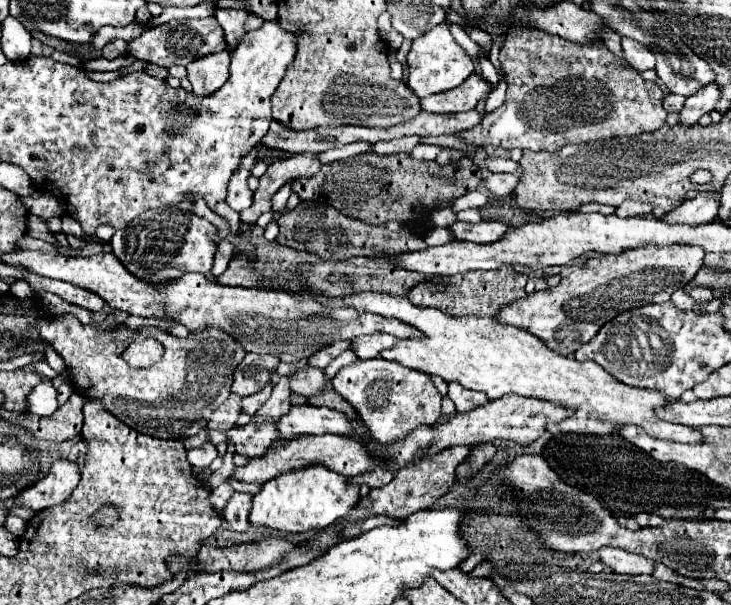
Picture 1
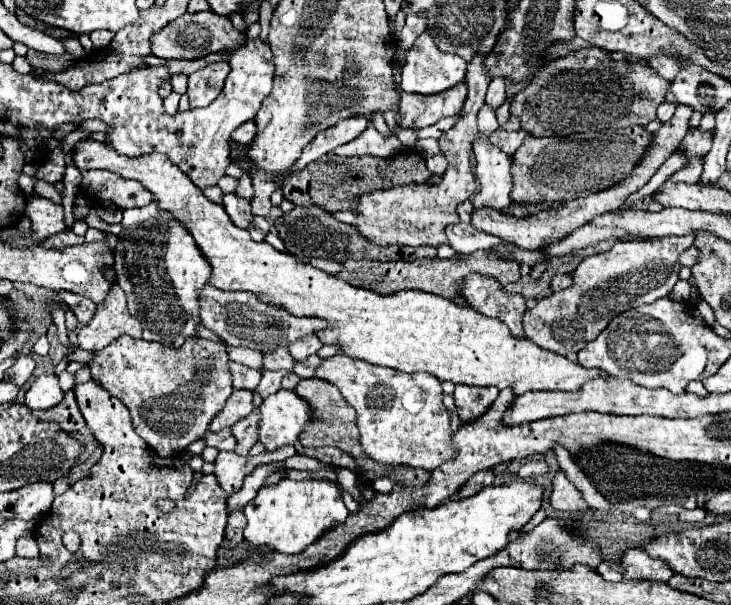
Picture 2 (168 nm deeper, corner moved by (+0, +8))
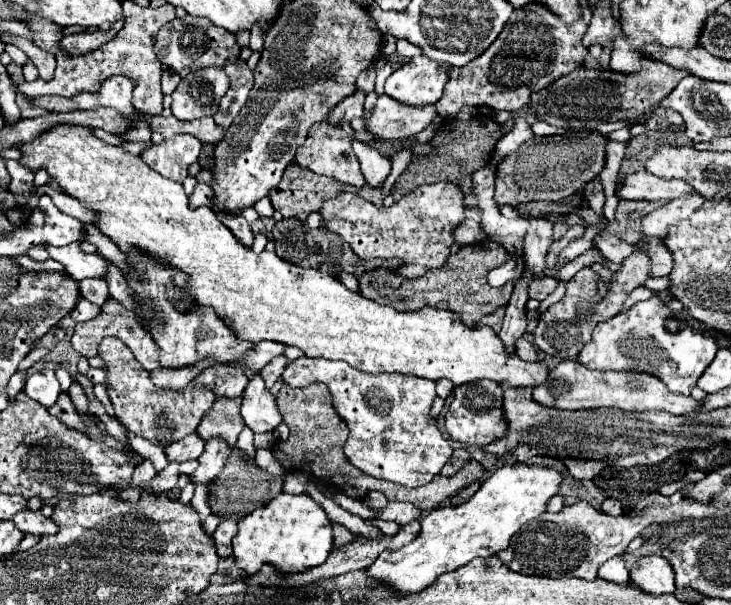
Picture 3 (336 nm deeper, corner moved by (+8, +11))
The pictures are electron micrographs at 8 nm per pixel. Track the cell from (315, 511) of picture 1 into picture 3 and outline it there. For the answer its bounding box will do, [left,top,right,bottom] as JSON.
[233,492,333,574]

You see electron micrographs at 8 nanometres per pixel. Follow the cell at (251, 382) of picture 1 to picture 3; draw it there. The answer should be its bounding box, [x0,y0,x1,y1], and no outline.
[195,364,249,398]

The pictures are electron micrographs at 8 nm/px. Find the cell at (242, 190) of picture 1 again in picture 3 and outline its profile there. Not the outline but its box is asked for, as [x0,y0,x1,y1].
[221,212,253,248]

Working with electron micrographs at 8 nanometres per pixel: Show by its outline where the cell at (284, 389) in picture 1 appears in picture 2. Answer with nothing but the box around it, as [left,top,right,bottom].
[231,411,259,457]

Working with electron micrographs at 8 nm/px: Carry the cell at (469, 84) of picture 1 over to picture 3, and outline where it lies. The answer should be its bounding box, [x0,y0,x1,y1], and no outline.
[367,94,437,140]

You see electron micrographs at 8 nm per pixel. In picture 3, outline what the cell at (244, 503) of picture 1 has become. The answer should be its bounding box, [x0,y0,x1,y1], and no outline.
[213,518,237,556]

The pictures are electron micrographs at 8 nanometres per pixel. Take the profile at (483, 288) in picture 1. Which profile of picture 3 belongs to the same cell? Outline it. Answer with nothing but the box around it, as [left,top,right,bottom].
[515,338,539,360]

